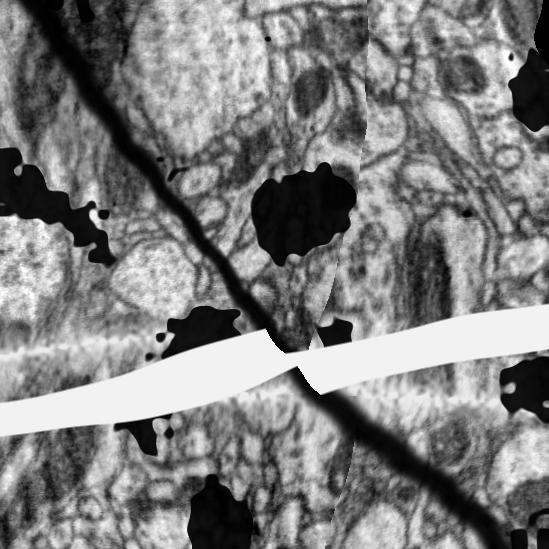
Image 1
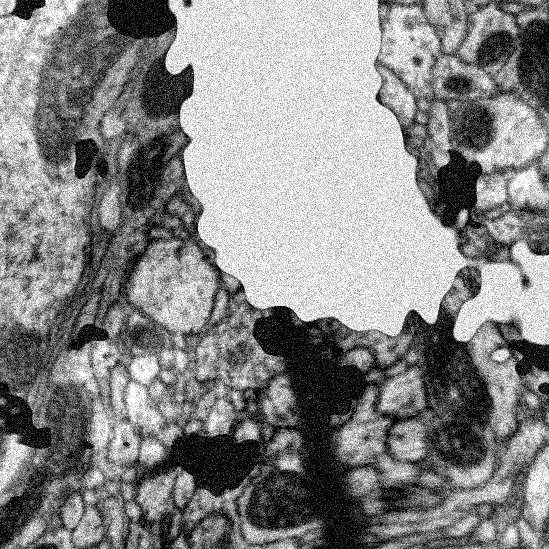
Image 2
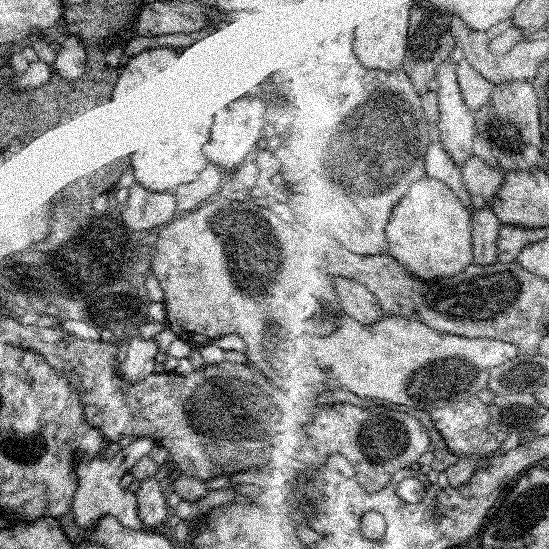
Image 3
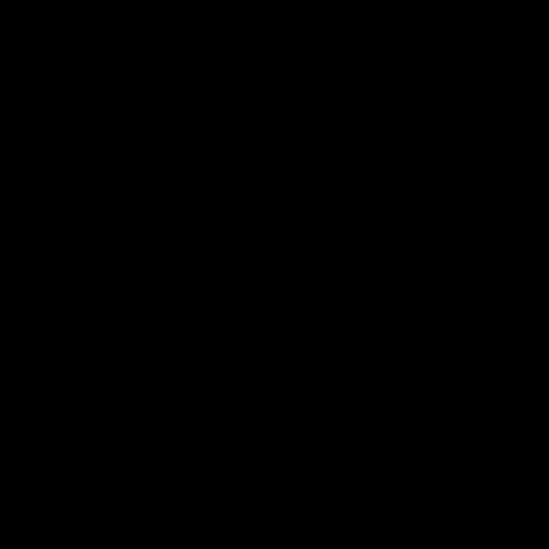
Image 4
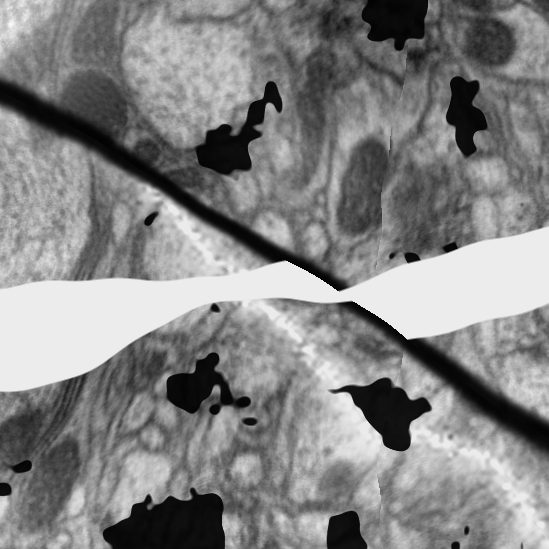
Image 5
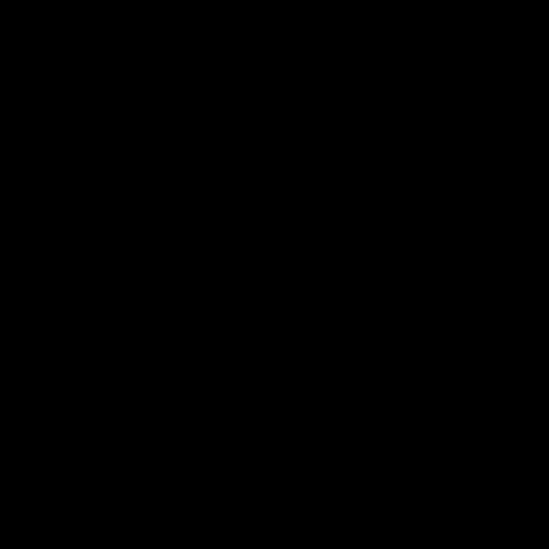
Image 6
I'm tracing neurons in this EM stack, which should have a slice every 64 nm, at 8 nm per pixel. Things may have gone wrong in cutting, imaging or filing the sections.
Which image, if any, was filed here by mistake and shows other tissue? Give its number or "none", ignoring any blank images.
3

